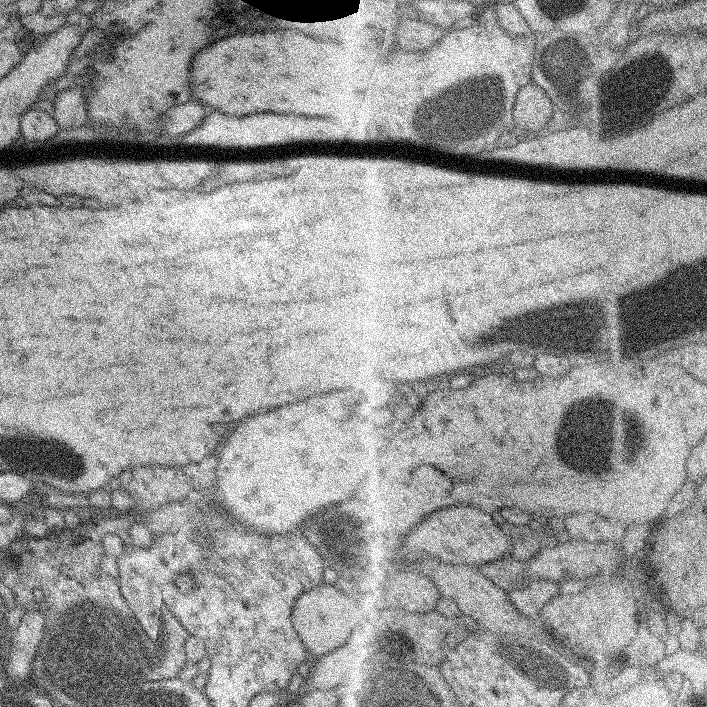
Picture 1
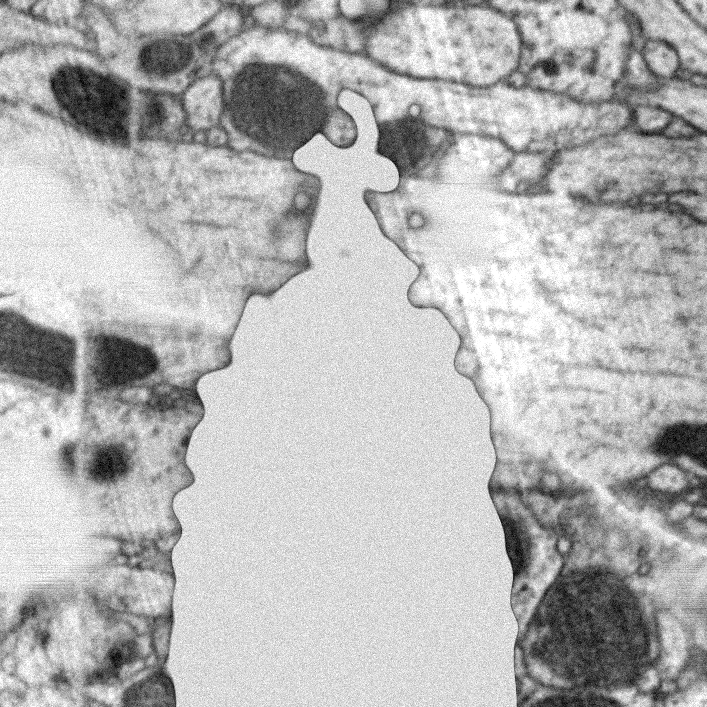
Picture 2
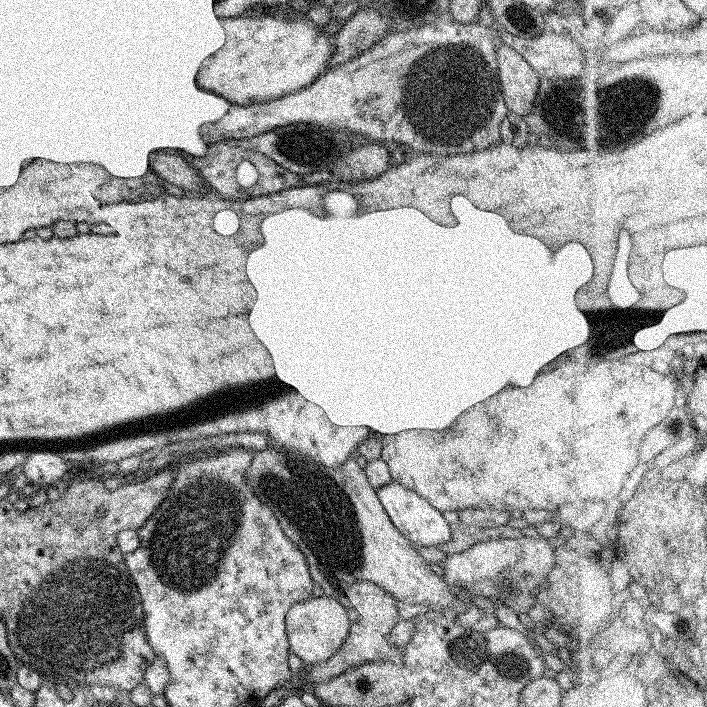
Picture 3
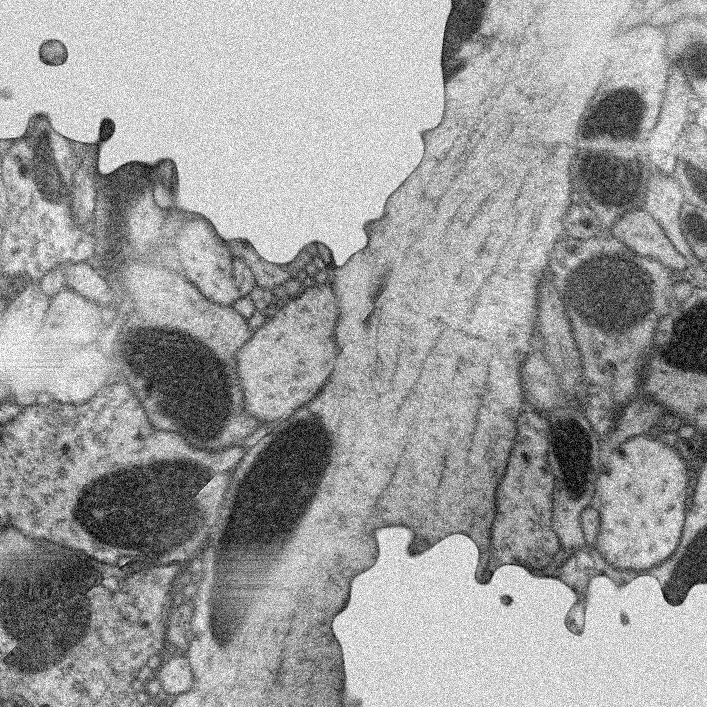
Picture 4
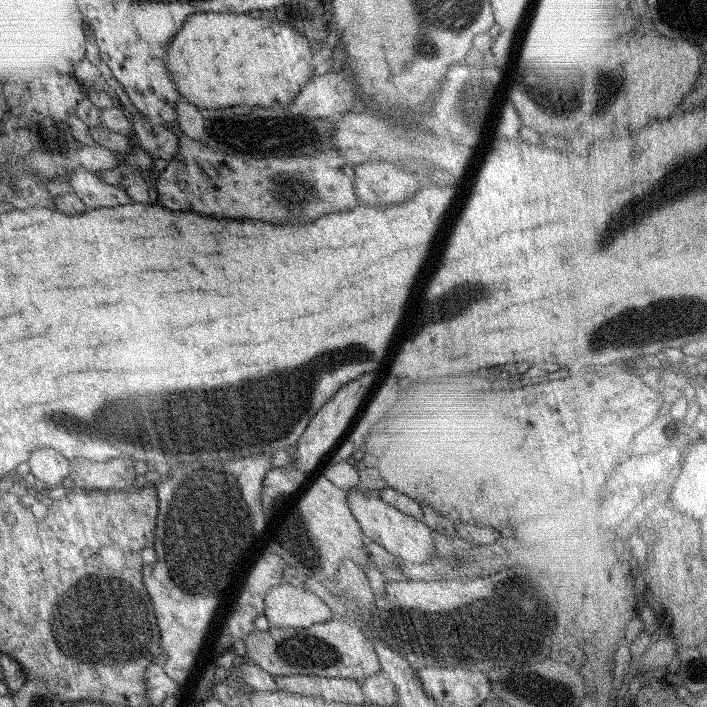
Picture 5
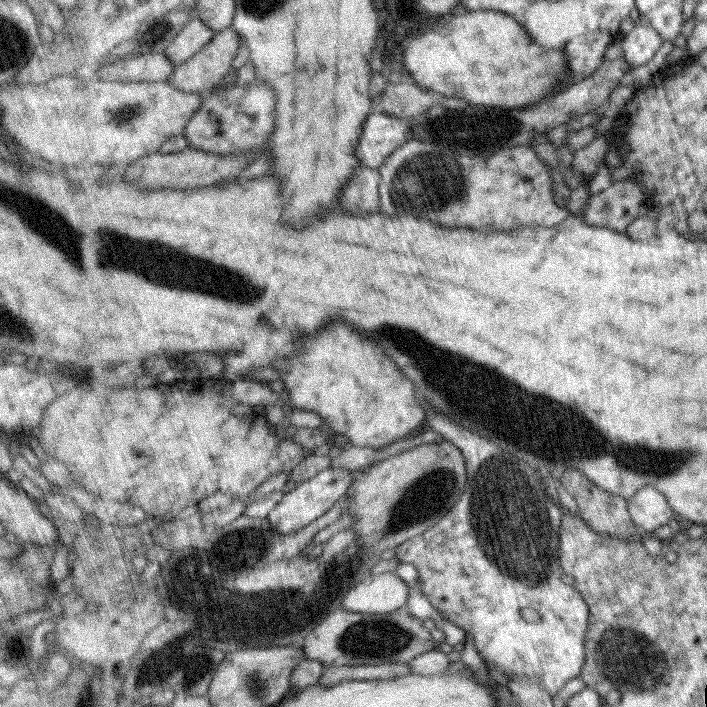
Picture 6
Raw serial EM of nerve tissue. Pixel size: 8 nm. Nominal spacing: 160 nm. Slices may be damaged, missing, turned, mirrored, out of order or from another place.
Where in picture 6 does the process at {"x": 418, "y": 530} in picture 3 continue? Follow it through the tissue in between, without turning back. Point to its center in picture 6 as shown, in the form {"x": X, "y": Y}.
{"x": 310, "y": 500}

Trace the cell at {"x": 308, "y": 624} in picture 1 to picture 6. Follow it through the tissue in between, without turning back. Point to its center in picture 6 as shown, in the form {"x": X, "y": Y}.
{"x": 381, "y": 594}

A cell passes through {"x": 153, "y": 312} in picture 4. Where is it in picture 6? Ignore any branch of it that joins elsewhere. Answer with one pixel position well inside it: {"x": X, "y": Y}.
{"x": 403, "y": 495}

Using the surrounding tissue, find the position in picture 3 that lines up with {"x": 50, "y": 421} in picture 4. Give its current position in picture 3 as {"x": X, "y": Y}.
{"x": 270, "y": 637}

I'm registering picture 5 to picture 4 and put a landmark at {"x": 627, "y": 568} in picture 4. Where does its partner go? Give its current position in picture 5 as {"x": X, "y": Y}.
{"x": 191, "y": 57}

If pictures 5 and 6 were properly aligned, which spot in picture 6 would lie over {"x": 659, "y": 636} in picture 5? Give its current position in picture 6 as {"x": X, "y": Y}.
{"x": 51, "y": 611}

